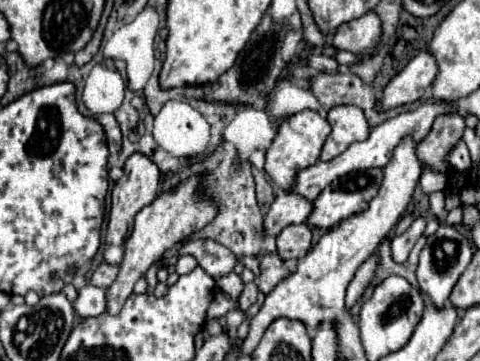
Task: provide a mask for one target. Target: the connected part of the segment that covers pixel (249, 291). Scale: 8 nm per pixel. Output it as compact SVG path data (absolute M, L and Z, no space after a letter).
M248 283L248 285L244 285L244 289L242 289L240 297L238 297L238 309L240 309L242 313L246 313L246 311L256 303L256 295L258 295L258 287L256 287L256 283Z

